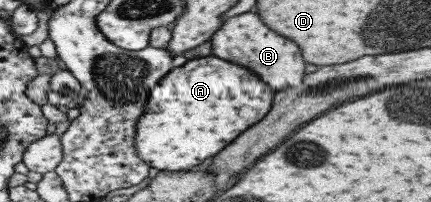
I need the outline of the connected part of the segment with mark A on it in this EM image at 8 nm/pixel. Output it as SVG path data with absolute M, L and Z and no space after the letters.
M213 56L187 60L182 66L172 67L155 86L149 87L145 113L137 118L135 153L145 165L161 172L183 173L199 165L203 159L221 151L249 125L259 121L271 107L271 91L253 73L229 61Z

